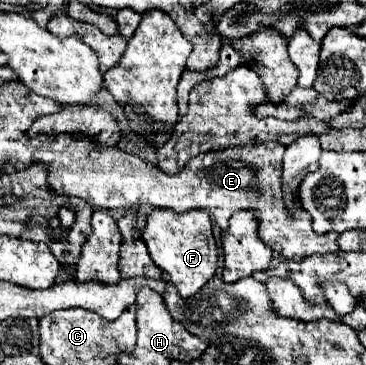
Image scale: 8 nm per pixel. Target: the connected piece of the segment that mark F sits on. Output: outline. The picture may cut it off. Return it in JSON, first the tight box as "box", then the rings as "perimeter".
{"box":[143,209,219,299],"perimeter":[[[153,209],[147,217],[143,239],[155,265],[171,277],[171,283],[177,287],[183,299],[195,295],[217,271],[219,251],[213,237],[211,217],[205,211],[175,213],[175,211]]]}

